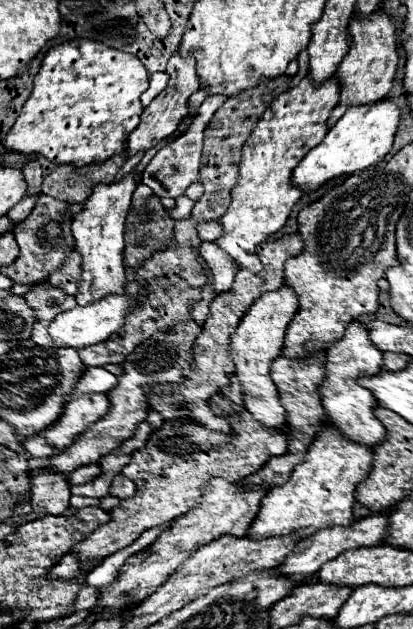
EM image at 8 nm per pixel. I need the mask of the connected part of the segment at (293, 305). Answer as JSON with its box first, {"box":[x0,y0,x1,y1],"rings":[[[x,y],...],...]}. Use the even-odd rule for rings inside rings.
{"box":[229,286,297,430],"rings":[[[283,286],[275,292],[265,292],[243,316],[241,324],[231,336],[231,346],[229,346],[229,358],[233,360],[237,380],[241,382],[245,410],[251,412],[251,416],[259,424],[275,430],[283,430],[287,426],[287,412],[281,408],[281,402],[277,396],[279,392],[269,376],[269,368],[271,368],[271,362],[277,356],[281,356],[285,330],[291,318],[295,316],[295,312],[297,312],[297,296],[289,286]]]}

